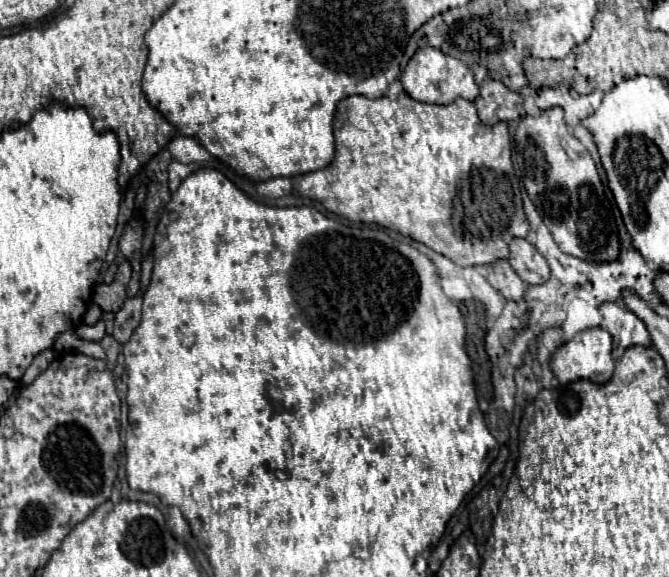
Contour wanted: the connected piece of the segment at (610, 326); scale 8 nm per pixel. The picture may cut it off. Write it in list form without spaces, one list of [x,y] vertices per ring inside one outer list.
[[[605,302],[599,306],[601,312],[601,328],[607,330],[613,338],[613,358],[619,360],[623,352],[631,346],[645,346],[649,348],[651,336],[647,332],[647,326],[641,318],[637,318],[631,310],[627,310],[623,304]]]

